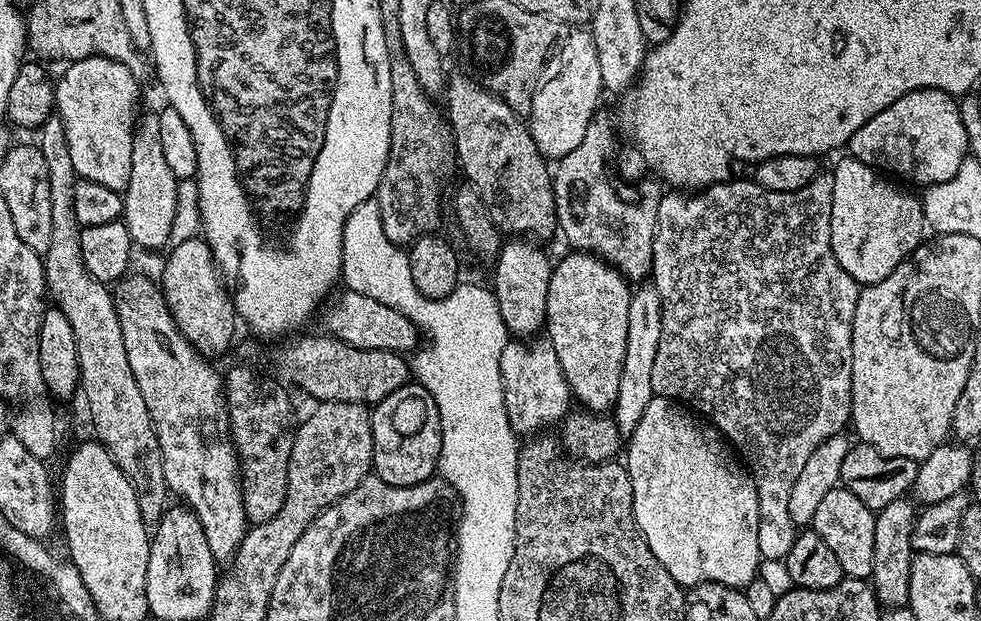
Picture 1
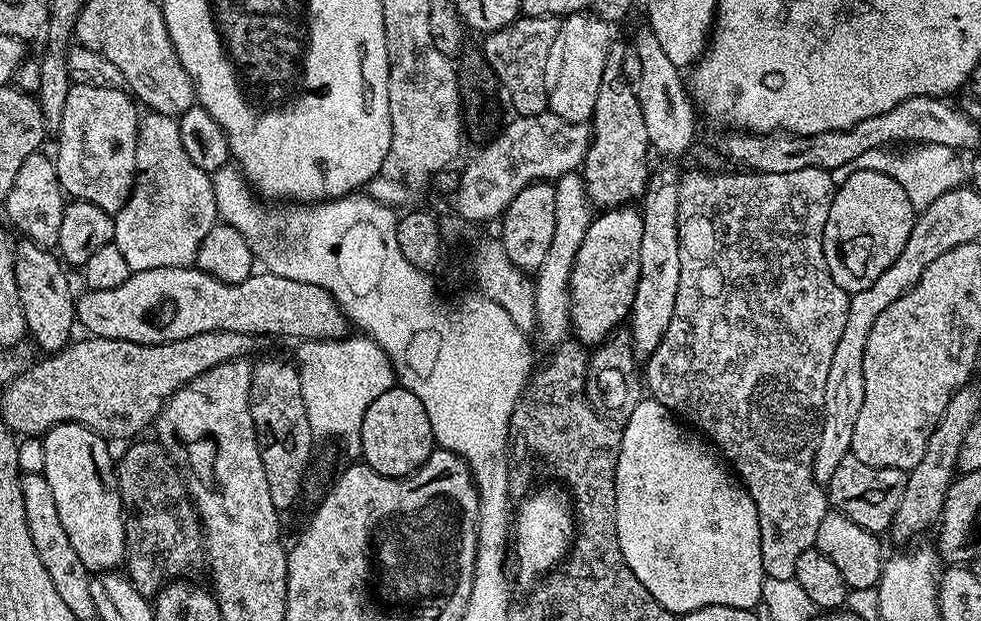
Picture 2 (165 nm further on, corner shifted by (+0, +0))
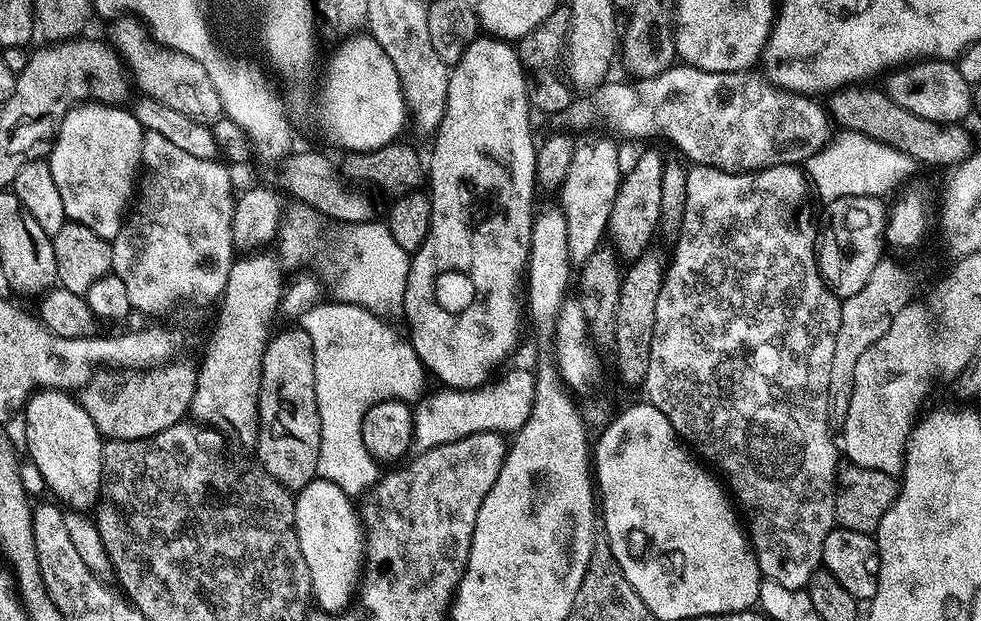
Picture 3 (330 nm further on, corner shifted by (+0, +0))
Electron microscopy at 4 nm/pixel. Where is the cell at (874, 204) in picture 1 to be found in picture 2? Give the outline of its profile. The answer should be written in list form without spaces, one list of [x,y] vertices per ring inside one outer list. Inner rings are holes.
[[[854,170],[839,181],[824,231],[826,266],[834,282],[849,294],[869,288],[902,254],[917,215],[906,190],[878,170]]]

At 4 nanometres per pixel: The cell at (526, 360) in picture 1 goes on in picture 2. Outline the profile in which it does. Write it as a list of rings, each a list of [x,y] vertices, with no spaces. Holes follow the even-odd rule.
[[[579,171],[568,172],[555,181],[554,190],[554,238],[550,241],[550,250],[546,253],[546,262],[534,276],[536,286],[536,327],[535,335],[549,346],[560,344],[570,332],[570,274],[578,246],[586,238],[586,230],[594,219],[593,205],[588,203],[584,177]]]

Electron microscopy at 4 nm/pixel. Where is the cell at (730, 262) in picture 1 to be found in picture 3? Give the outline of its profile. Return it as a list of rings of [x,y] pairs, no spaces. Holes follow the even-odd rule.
[[[692,164],[688,168],[686,210],[680,234],[674,240],[676,249],[672,252],[672,261],[667,261],[662,290],[658,294],[658,310],[654,310],[654,338],[650,342],[650,370],[646,370],[642,385],[642,391],[648,395],[645,396],[647,403],[666,414],[670,426],[674,426],[683,443],[695,449],[723,477],[731,495],[745,504],[742,516],[761,577],[778,582],[789,590],[807,589],[810,578],[822,564],[822,542],[826,542],[826,534],[830,534],[836,524],[838,444],[832,441],[833,433],[828,427],[828,391],[830,361],[834,358],[834,338],[838,338],[842,300],[833,294],[820,273],[818,224],[816,228],[812,221],[812,200],[814,196],[805,169],[794,164],[762,168],[758,172],[723,172],[721,168],[705,164]]]

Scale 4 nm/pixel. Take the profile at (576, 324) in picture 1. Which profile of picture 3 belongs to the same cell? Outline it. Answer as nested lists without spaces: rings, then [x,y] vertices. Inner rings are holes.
[[[646,150],[641,160],[630,171],[623,173],[620,189],[614,198],[614,206],[608,222],[607,239],[617,257],[631,262],[642,253],[649,251],[652,235],[657,235],[660,227],[660,210],[662,204],[662,170],[665,157],[652,150]]]

